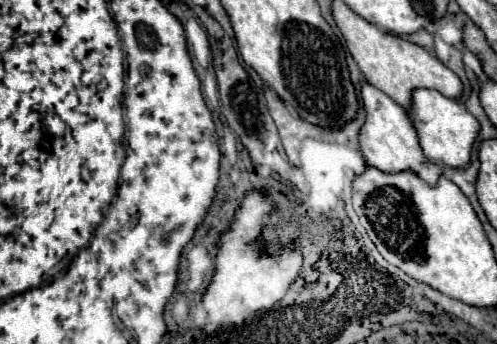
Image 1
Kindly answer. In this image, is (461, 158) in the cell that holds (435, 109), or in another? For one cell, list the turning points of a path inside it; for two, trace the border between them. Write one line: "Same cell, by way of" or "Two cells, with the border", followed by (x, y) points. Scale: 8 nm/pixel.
Same cell, by way of (443, 135), (458, 160)

